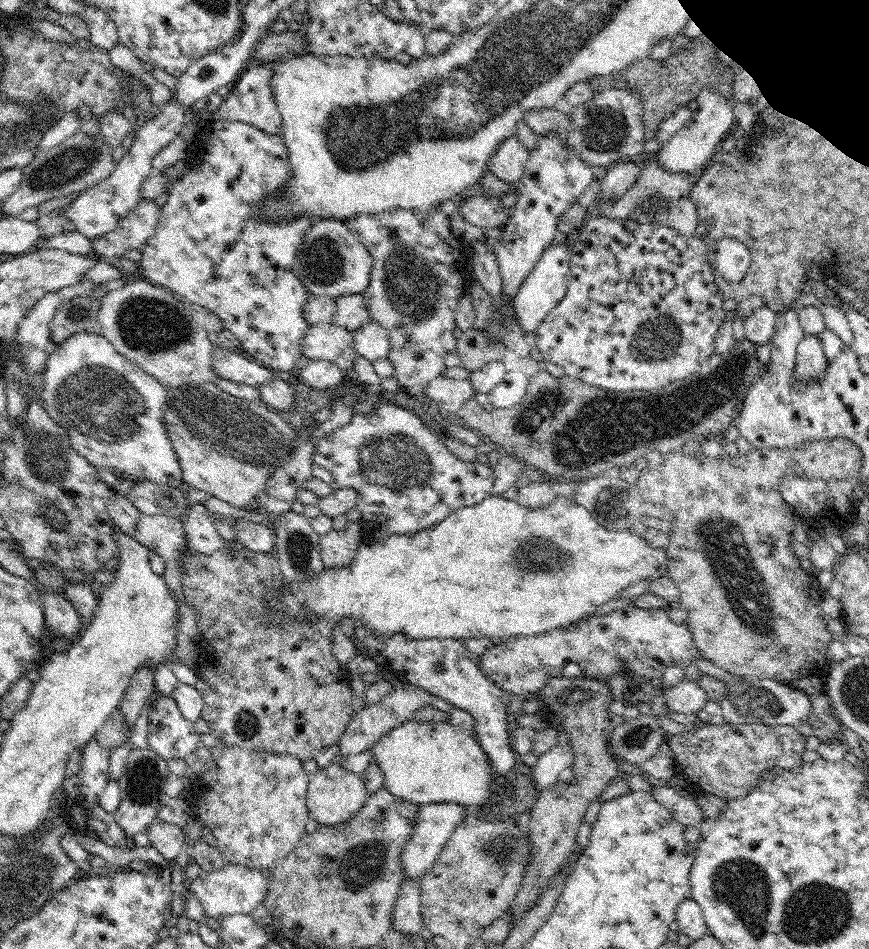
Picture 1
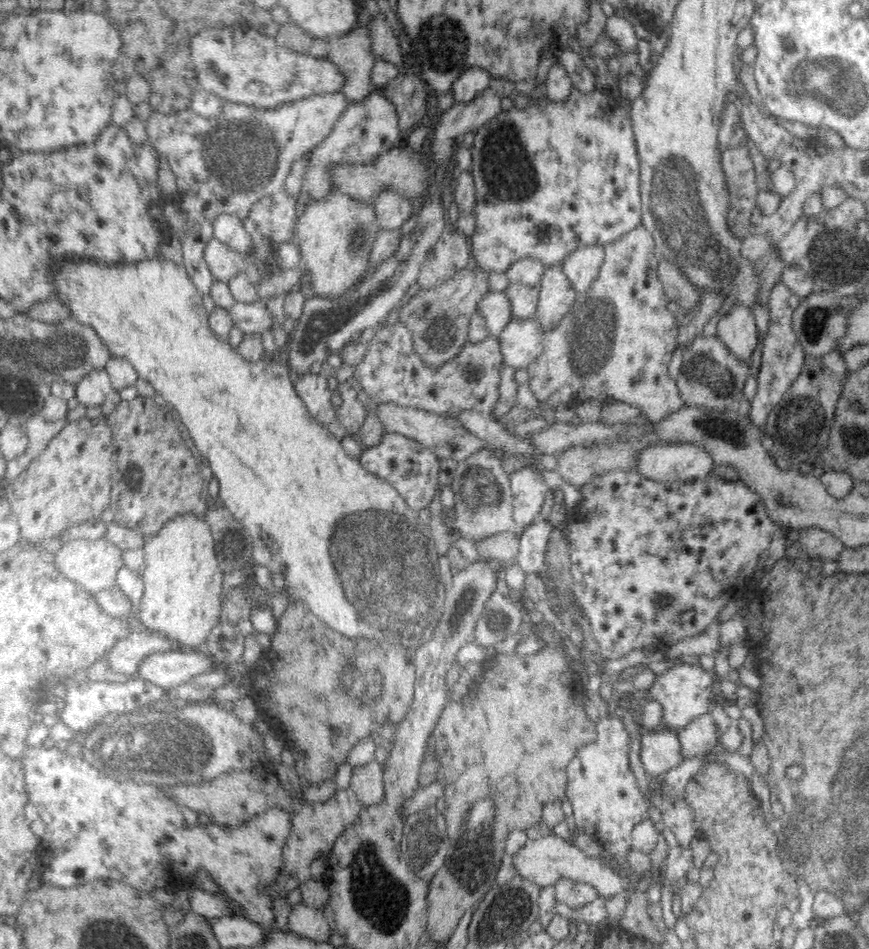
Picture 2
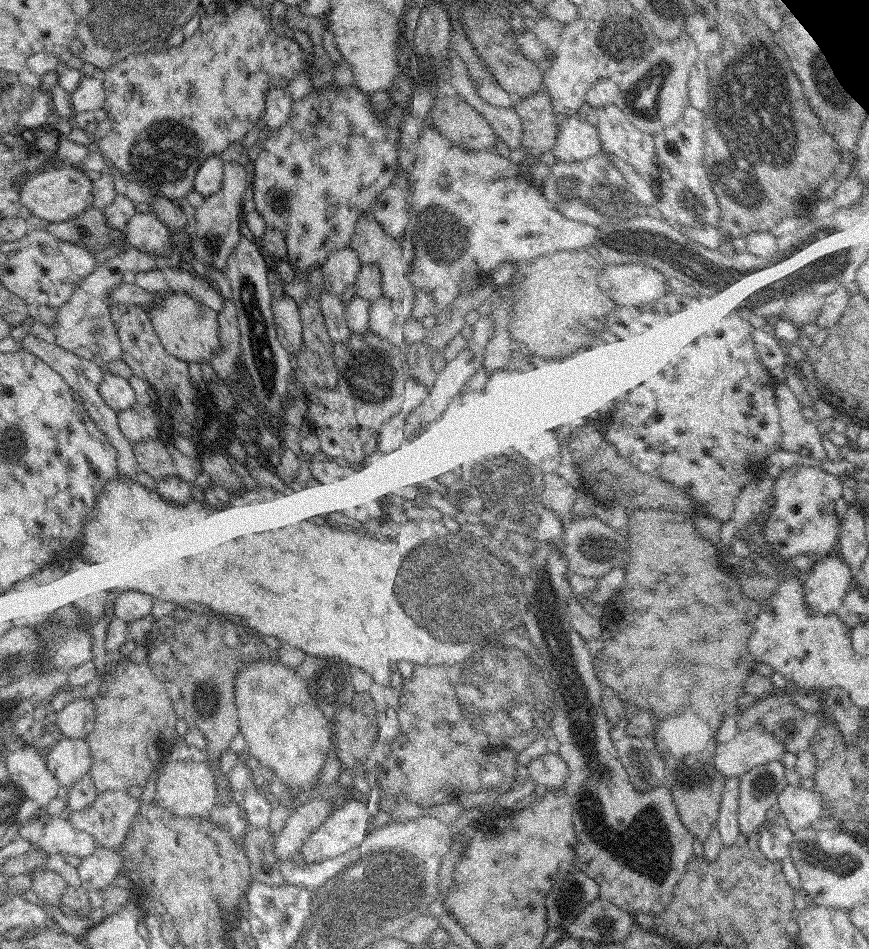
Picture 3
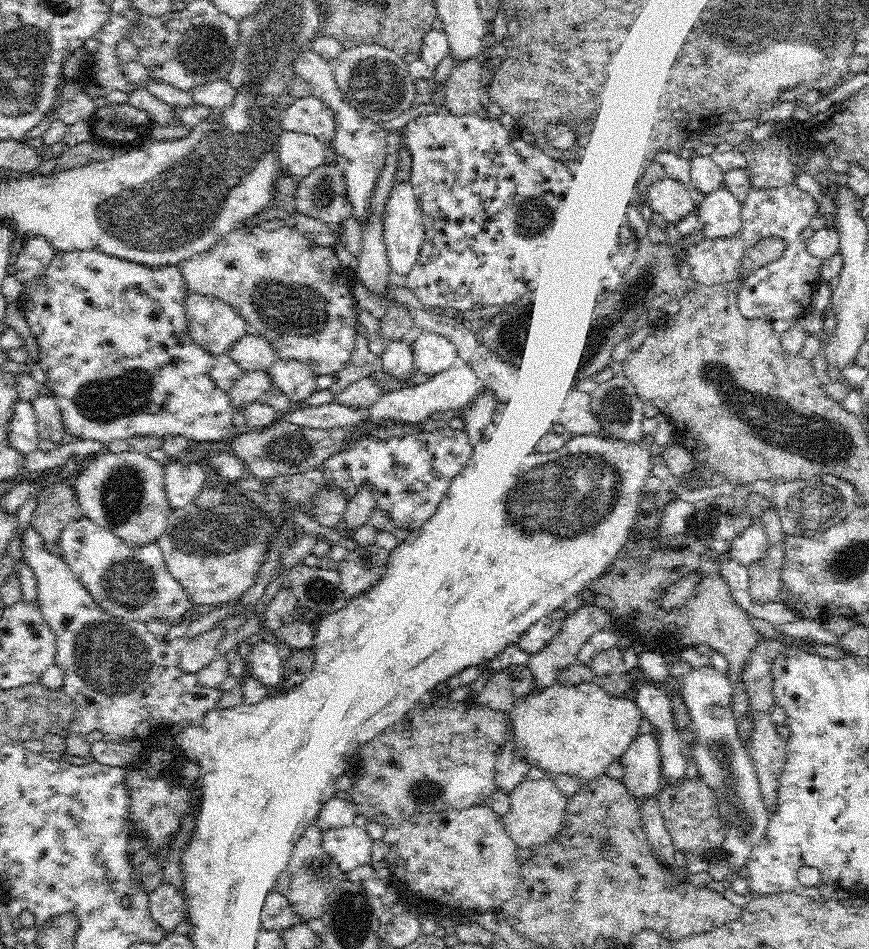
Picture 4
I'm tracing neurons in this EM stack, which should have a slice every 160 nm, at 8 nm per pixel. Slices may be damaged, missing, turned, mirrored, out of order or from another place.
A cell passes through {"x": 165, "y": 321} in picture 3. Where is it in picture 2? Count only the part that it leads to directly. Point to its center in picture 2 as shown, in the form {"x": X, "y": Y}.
{"x": 336, "y": 235}

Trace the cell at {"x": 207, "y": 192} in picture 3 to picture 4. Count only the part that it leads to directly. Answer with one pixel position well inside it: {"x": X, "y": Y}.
{"x": 25, "y": 432}

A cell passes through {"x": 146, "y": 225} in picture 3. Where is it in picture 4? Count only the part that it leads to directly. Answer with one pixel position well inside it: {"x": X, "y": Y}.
{"x": 135, "y": 584}

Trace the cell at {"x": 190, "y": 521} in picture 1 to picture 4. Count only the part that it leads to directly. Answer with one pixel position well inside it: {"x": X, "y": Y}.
{"x": 266, "y": 667}

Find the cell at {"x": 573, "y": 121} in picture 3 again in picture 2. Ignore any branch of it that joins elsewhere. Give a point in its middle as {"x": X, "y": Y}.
{"x": 737, "y": 328}

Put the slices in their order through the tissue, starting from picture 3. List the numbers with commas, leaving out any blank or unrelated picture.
3, 2, 4, 1

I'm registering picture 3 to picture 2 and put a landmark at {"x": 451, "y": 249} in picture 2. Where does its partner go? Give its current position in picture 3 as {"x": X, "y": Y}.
{"x": 285, "y": 303}

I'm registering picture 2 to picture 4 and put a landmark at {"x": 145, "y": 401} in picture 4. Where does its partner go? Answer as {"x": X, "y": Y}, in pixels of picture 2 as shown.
{"x": 500, "y": 196}

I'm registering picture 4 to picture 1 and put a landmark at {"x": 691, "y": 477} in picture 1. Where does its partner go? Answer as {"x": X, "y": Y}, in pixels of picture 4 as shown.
{"x": 666, "y": 342}

